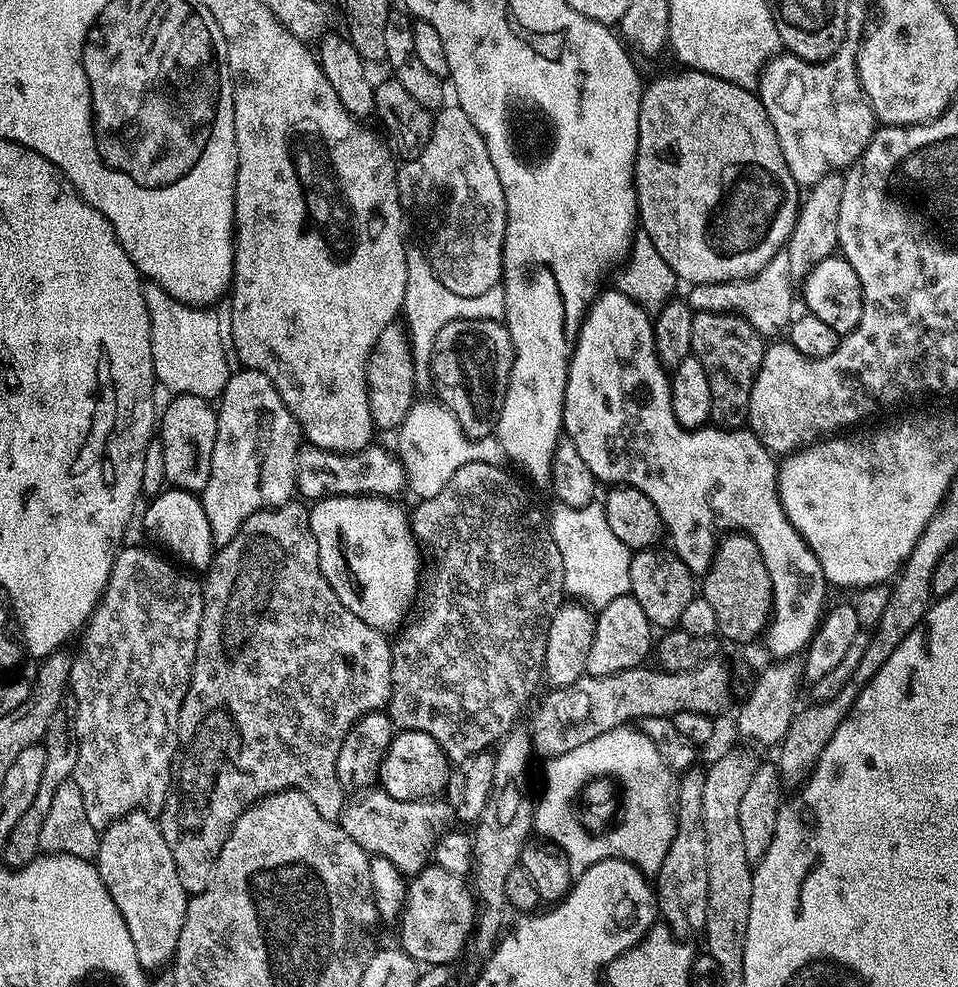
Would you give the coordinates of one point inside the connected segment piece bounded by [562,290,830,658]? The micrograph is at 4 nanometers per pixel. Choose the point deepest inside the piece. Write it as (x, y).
(618, 411)

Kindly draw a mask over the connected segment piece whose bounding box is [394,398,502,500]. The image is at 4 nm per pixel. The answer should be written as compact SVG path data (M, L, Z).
M435 398L417 399L406 414L400 427L395 429L396 445L394 451L399 456L408 475L407 487L412 488L416 498L429 500L434 498L450 482L454 470L458 466L466 466L466 462L497 463L501 459L500 442L495 435L489 434L479 438L468 436L462 426L454 418L454 414Z

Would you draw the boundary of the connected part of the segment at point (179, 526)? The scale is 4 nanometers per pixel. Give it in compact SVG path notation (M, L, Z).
M168 486L164 491L155 493L149 500L152 501L144 512L144 528L161 544L159 547L169 557L177 556L172 558L179 561L185 569L207 570L212 564L212 557L218 551L218 545L210 534L210 522L206 519L203 499L195 492Z

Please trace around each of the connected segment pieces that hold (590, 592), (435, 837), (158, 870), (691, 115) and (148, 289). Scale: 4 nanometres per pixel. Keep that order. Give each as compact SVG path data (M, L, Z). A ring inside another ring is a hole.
M593 502L581 508L556 506L550 512L552 537L562 554L564 590L569 597L583 602L593 610L606 607L614 598L631 593L630 562L633 549L622 543L606 522L603 503Z
M368 790L345 807L338 823L369 857L386 858L394 862L405 877L411 878L416 875L418 866L429 863L433 848L441 836L449 831L453 820L454 813L447 799L399 800L390 798L390 794L382 790Z
M143 810L118 818L100 832L94 863L130 930L140 965L146 970L167 965L176 955L190 893L178 882L178 866L174 866L174 854L166 846L159 823Z
M679 71L673 76L658 77L649 88L647 85L640 94L638 150L634 166L638 224L642 231L650 236L651 242L654 242L654 247L662 258L666 258L666 266L670 266L670 270L674 270L674 274L683 283L685 280L685 285L744 280L748 276L758 274L758 270L762 270L762 266L766 266L766 262L770 262L770 258L774 258L774 254L787 245L788 236L794 230L796 216L800 213L802 188L794 182L786 166L786 158L782 158L782 146L778 146L778 134L774 134L774 126L755 91L742 86L734 86L722 78L705 72Z
M151 282L145 283L143 290L150 314L150 350L159 387L169 388L172 394L215 401L223 393L230 375L215 311L208 306L178 302L162 286Z

